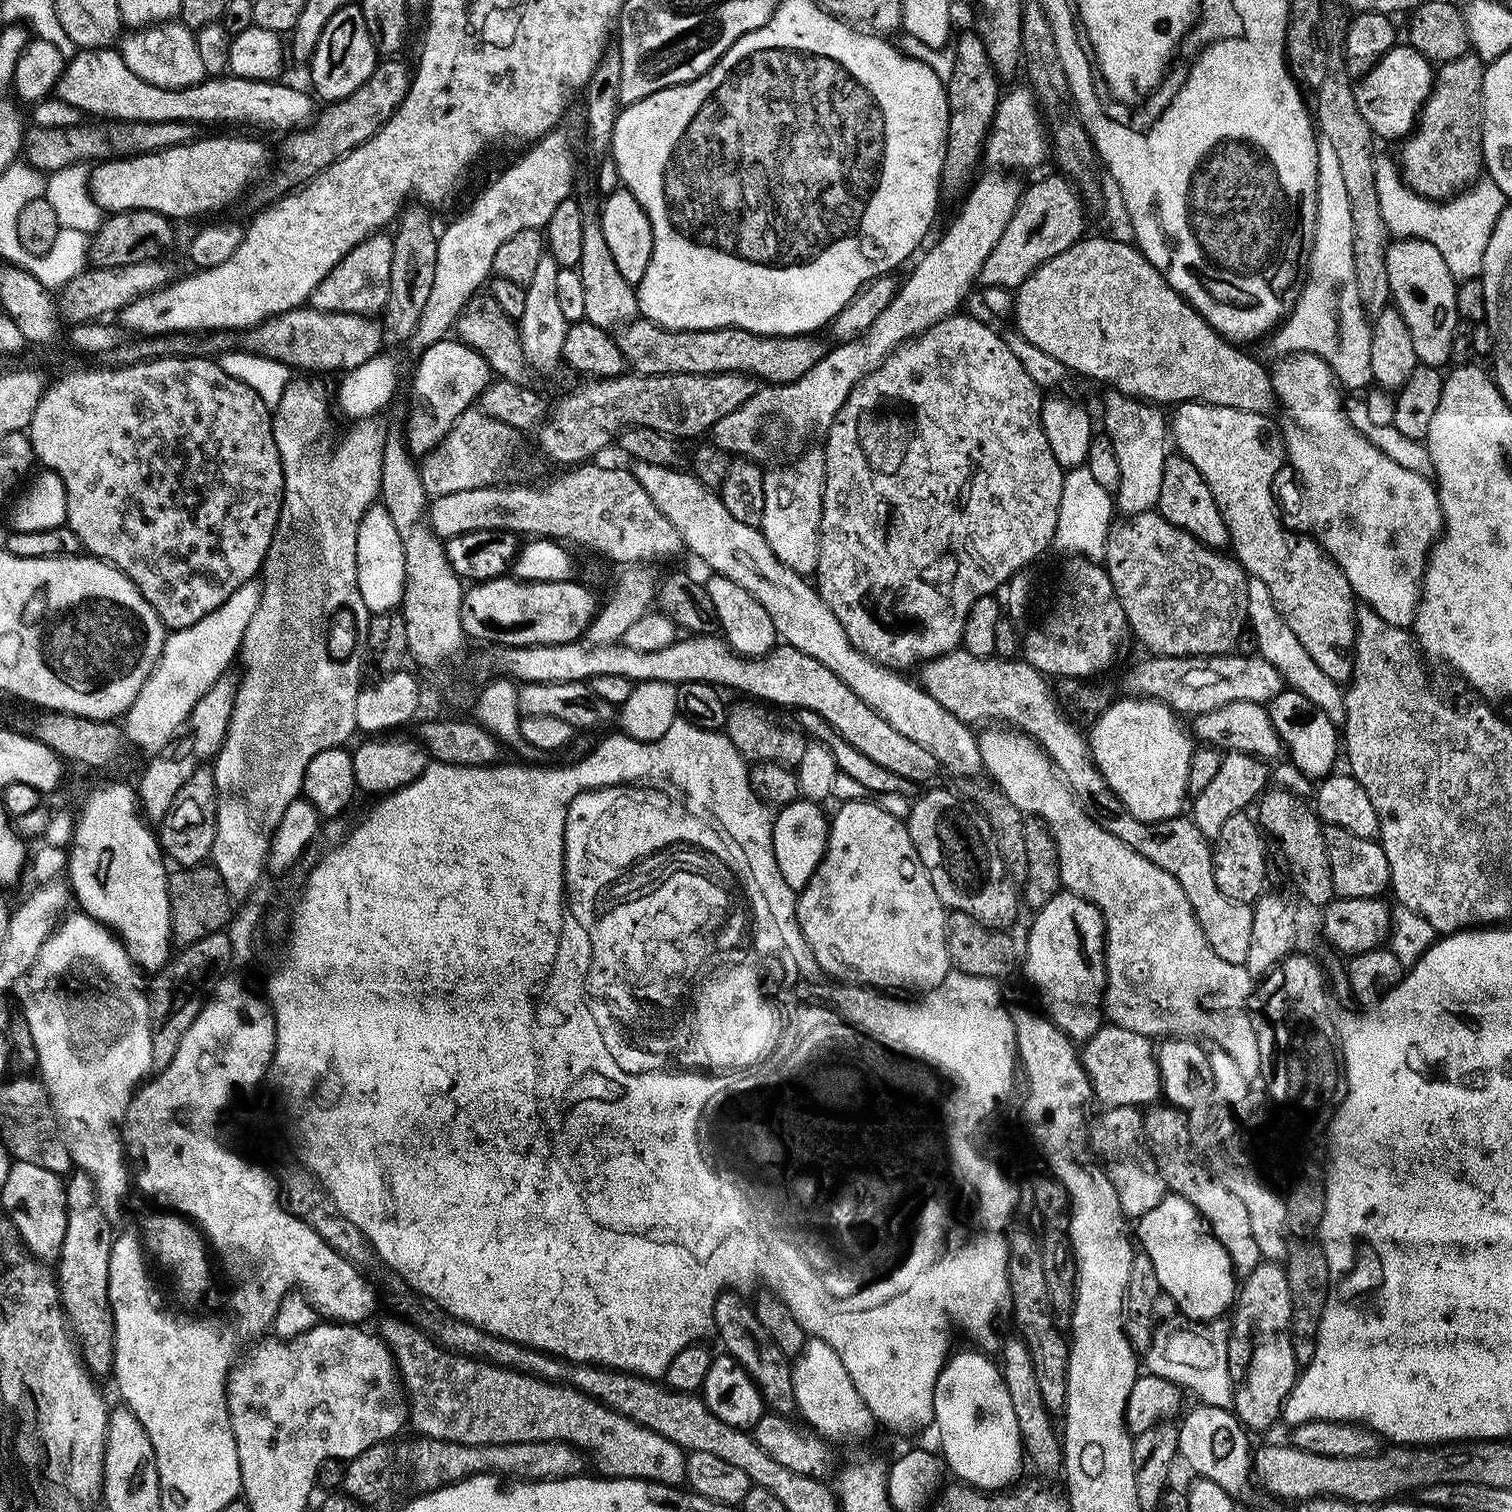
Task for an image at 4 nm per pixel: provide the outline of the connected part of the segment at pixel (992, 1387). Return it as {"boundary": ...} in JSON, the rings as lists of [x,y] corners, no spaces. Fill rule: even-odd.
{"boundary":[[[960,1352],[955,1356],[956,1353],[940,1371],[932,1399],[934,1428],[940,1431],[947,1471],[973,1488],[1011,1489],[1026,1465],[1026,1453],[1001,1365],[980,1352]]]}

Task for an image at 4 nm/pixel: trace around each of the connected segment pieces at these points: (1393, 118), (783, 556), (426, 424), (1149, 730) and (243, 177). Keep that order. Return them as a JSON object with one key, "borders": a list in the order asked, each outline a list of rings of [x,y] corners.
{"borders":[[[[1393,46],[1383,53],[1354,88],[1358,114],[1366,118],[1366,126],[1370,126],[1373,137],[1379,139],[1381,136],[1384,140],[1399,141],[1416,127],[1434,79],[1433,65],[1419,50],[1411,46],[1400,47]]],[[[819,447],[804,452],[785,468],[765,471],[766,510],[762,510],[760,531],[770,550],[786,567],[808,578],[815,573],[820,549],[820,519],[824,497],[824,453]]],[[[459,338],[434,342],[419,353],[417,360],[420,361],[412,376],[412,409],[408,412],[408,425],[402,429],[402,435],[408,451],[423,458],[444,440],[456,419],[477,403],[484,389],[492,384],[494,373],[486,358]]],[[[1116,698],[1090,728],[1090,747],[1096,769],[1104,775],[1104,781],[1124,803],[1131,816],[1148,824],[1169,820],[1185,811],[1184,800],[1188,796],[1188,775],[1192,769],[1194,740],[1189,729],[1180,725],[1180,720],[1181,717],[1161,700]]],[[[208,136],[190,144],[163,148],[160,152],[142,152],[127,158],[108,158],[97,163],[88,173],[88,191],[93,205],[105,208],[105,213],[129,212],[131,208],[154,210],[173,221],[220,212],[232,204],[260,175],[268,164],[268,148],[260,140],[248,136]]]]}

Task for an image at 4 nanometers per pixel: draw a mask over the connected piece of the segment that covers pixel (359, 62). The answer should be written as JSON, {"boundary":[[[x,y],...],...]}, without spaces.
{"boundary":[[[349,2],[346,6],[342,6],[342,10],[330,14],[330,22],[326,22],[316,43],[316,49],[312,51],[310,67],[312,67],[313,89],[311,88],[311,91],[317,97],[320,95],[321,101],[324,102],[346,98],[354,94],[354,90],[358,90],[358,86],[362,86],[366,78],[370,78],[377,63],[378,53],[375,42],[372,40],[370,30],[367,29],[361,5]]]}

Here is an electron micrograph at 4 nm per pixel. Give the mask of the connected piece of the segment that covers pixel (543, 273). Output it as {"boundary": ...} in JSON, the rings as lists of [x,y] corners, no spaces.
{"boundary":[[[545,254],[538,260],[538,267],[534,270],[534,278],[523,289],[524,309],[518,316],[520,330],[520,345],[524,351],[524,358],[531,368],[538,368],[542,372],[548,372],[556,363],[561,363],[564,354],[564,343],[570,322],[562,318],[562,309],[558,307],[558,270],[560,265],[554,262],[554,258]]]}

